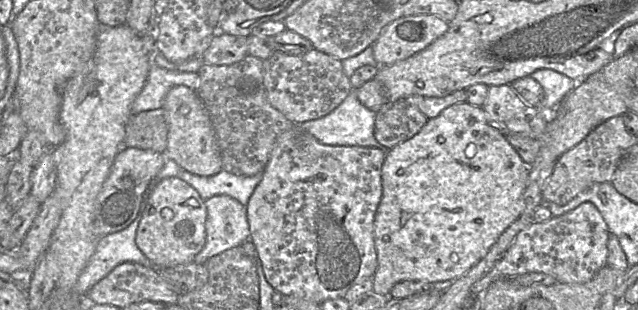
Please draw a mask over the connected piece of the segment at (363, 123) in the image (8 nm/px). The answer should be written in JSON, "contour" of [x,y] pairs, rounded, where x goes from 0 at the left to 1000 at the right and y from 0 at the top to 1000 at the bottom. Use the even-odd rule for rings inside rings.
{"contour":[[[558,287],[516,368],[469,400],[472,413],[511,468],[588,474],[610,484],[586,442],[589,365],[564,332]]]}

